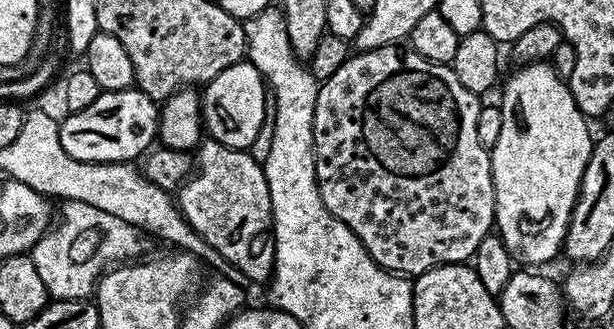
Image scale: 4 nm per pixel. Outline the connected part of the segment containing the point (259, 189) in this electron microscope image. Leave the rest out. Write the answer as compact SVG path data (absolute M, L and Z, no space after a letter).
M201 141L194 154L194 173L178 191L178 205L190 228L216 248L233 271L241 270L252 282L267 283L271 279L276 259L272 205L259 157L221 142Z

